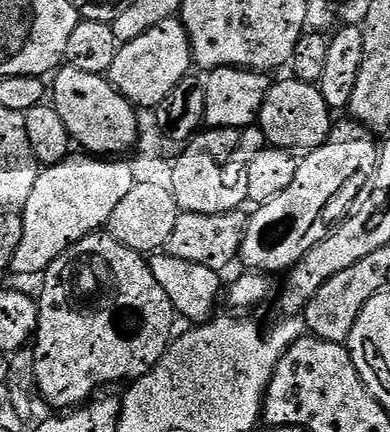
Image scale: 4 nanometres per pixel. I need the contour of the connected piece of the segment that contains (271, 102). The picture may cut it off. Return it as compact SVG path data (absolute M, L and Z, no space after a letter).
M294 79L276 80L267 93L257 124L276 149L310 151L325 144L333 128L332 110L327 108L318 85L301 83Z

